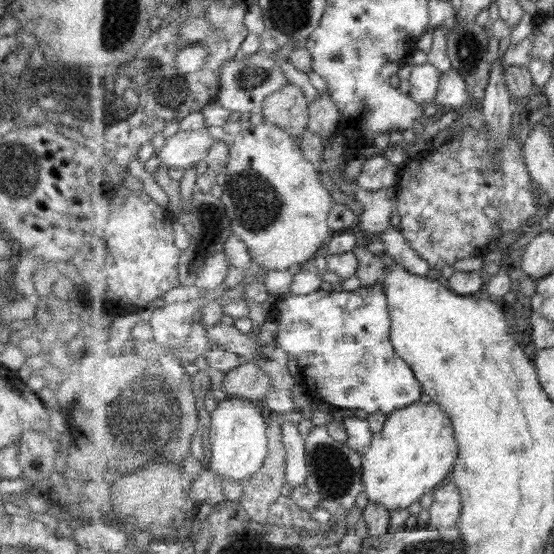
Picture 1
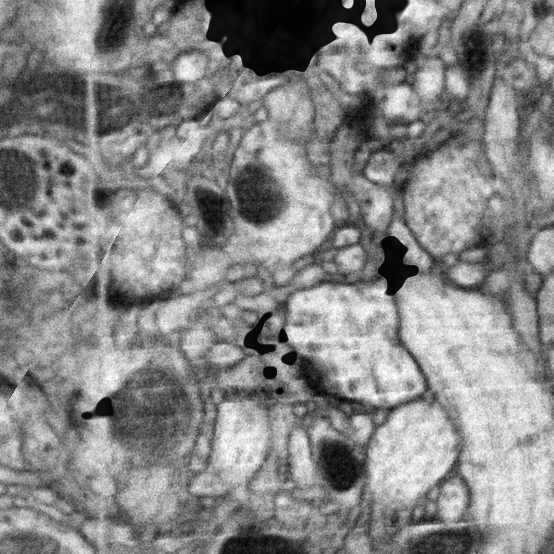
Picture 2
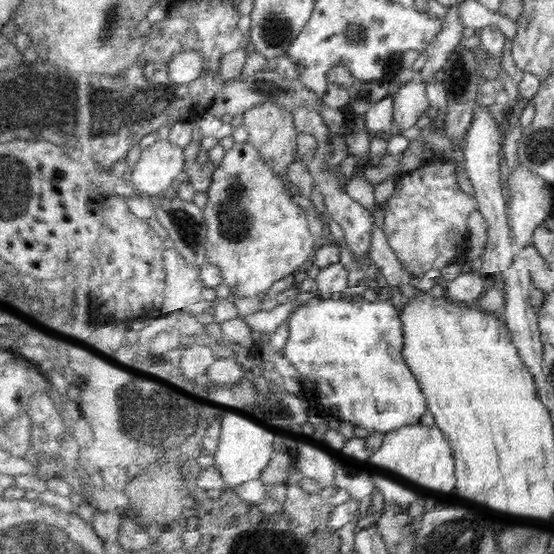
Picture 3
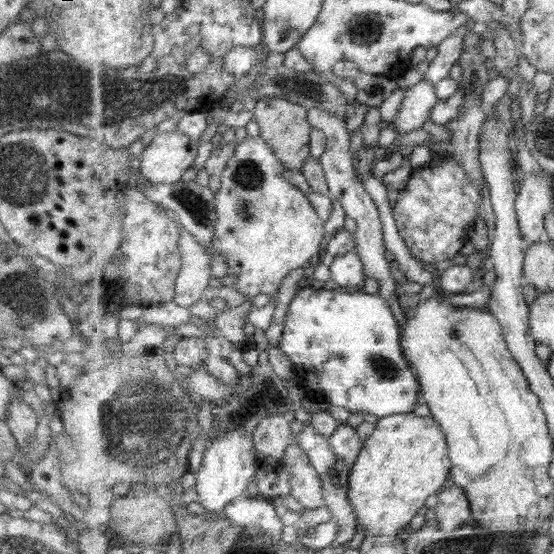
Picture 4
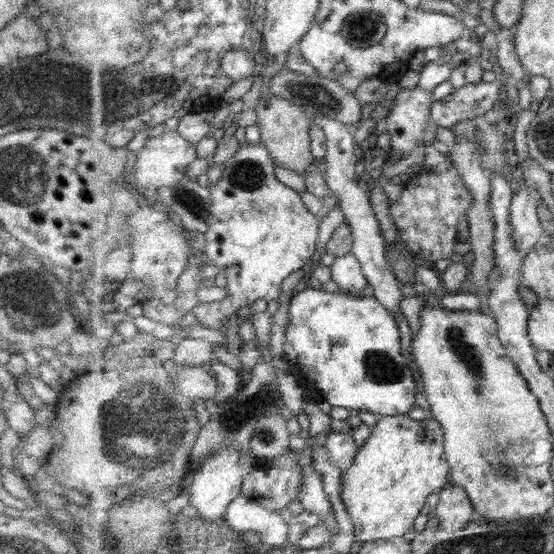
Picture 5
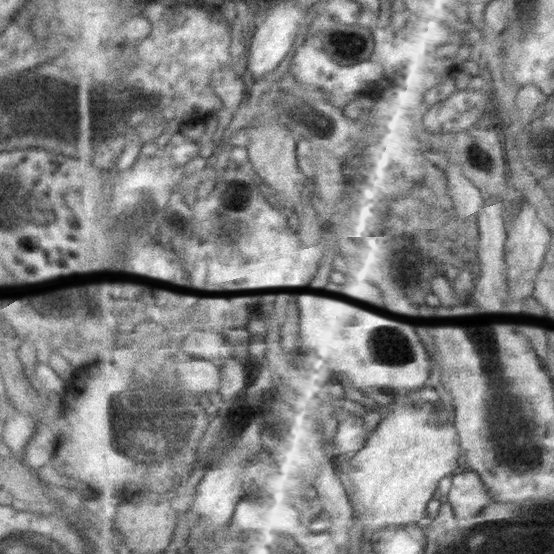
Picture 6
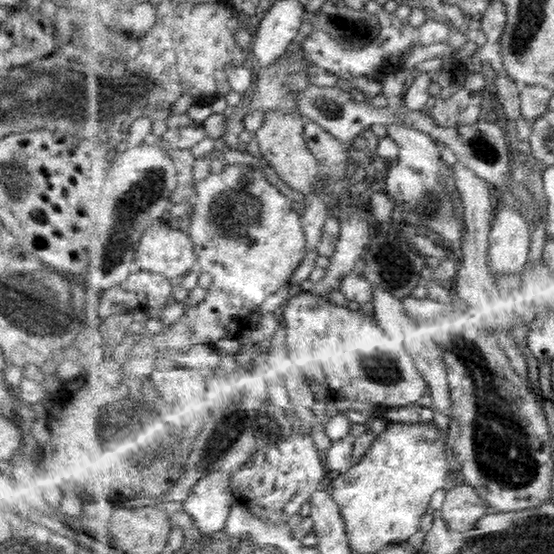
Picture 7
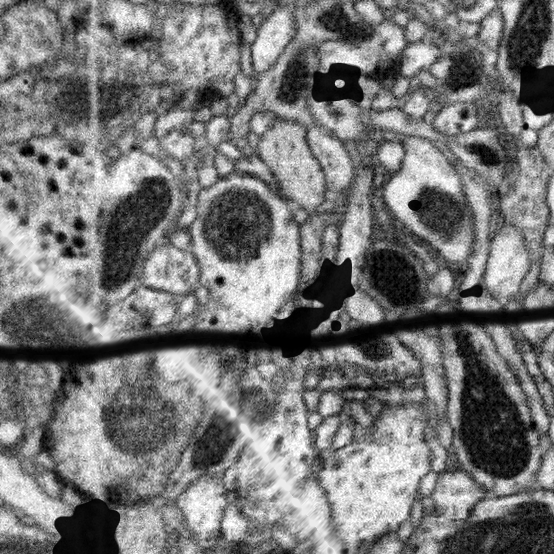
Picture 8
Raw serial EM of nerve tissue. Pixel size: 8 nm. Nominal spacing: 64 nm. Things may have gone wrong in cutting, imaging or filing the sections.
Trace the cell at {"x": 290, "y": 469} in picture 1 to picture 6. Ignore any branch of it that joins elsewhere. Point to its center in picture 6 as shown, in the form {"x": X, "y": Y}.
{"x": 332, "y": 488}

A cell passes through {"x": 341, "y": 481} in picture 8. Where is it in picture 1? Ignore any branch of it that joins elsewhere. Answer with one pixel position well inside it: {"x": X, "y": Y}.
{"x": 418, "y": 448}

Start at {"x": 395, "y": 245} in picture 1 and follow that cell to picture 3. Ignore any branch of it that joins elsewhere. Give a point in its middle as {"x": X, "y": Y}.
{"x": 382, "y": 253}

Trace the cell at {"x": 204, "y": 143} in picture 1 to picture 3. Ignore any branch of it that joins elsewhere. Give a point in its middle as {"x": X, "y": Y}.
{"x": 158, "y": 167}

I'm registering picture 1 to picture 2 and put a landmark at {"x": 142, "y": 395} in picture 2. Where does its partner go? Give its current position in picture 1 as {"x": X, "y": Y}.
{"x": 136, "y": 403}

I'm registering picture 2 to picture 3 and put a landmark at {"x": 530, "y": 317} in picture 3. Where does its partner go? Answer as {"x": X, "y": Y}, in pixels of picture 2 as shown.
{"x": 529, "y": 302}

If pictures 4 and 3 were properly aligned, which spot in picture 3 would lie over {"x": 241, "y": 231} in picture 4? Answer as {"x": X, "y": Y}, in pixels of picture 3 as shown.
{"x": 226, "y": 245}

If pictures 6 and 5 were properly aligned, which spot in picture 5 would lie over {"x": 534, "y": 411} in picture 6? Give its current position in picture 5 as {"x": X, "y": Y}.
{"x": 522, "y": 430}

